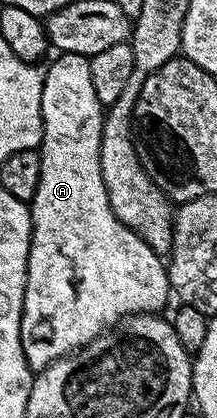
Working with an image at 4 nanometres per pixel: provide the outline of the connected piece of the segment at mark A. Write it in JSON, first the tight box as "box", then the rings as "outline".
{"box":[20,53,172,372],"outline":[[[59,53],[58,59],[49,67],[45,67],[42,75],[42,145],[40,147],[40,188],[36,188],[34,201],[29,203],[32,220],[32,236],[28,252],[28,272],[24,288],[24,306],[20,316],[20,344],[24,348],[24,356],[28,360],[31,371],[37,372],[48,368],[56,360],[67,358],[77,350],[83,350],[94,338],[98,338],[107,328],[127,319],[131,314],[158,314],[172,298],[170,276],[163,259],[136,232],[132,232],[112,212],[108,204],[108,192],[104,188],[104,176],[100,172],[100,136],[104,107],[96,100],[96,88],[92,88],[92,68],[90,59],[83,54]]]}

